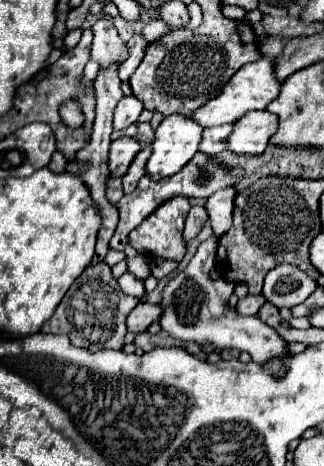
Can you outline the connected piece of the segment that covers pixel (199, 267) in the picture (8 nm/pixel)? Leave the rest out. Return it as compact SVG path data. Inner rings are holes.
M211 236L209 240L201 242L195 256L187 264L183 272L173 278L167 288L163 290L163 316L161 326L165 332L169 332L173 338L179 340L191 340L197 344L213 344L215 348L237 348L239 352L247 352L253 362L265 364L273 358L287 358L289 348L287 342L265 322L259 320L259 316L241 316L227 304L229 290L235 288L231 282L211 280L209 270L215 266L215 246L217 238Z

